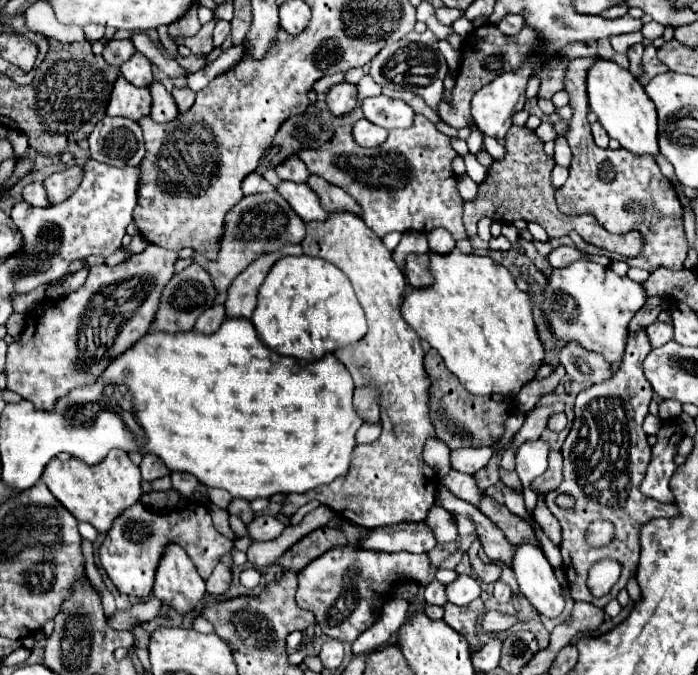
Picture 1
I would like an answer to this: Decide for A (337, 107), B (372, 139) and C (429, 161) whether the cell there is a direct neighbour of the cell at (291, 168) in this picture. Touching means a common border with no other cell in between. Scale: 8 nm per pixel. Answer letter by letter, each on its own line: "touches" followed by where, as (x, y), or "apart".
A: apart
B: apart
C: touches (304, 163)

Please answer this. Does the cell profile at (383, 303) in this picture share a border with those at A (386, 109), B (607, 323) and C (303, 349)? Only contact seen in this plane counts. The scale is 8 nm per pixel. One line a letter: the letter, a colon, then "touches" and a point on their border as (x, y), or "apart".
A: apart
B: apart
C: touches (353, 290)

